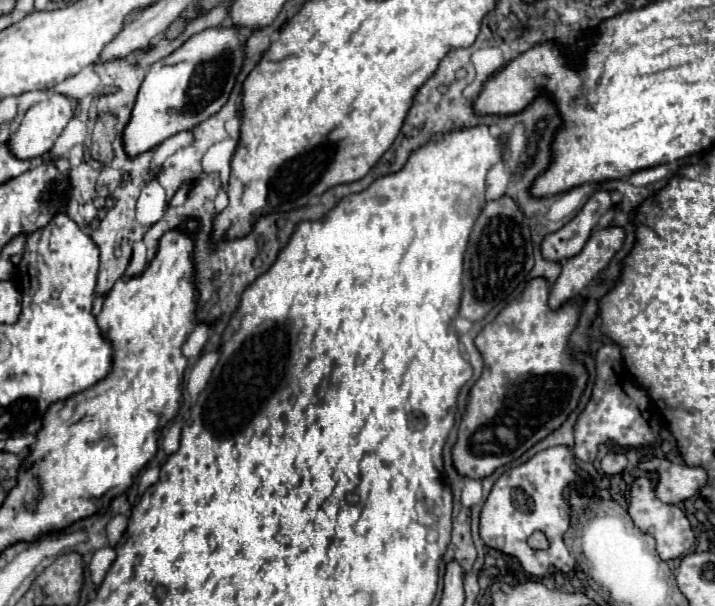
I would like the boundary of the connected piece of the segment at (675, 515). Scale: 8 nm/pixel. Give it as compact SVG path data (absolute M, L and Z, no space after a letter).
M642 476L638 478L632 488L630 488L630 504L628 504L628 514L632 516L634 524L652 534L654 540L656 540L656 550L658 550L658 556L662 560L670 560L670 558L680 558L684 556L690 546L694 544L694 534L692 534L692 528L690 528L690 522L686 520L684 512L678 508L678 506L670 506L670 504L664 504L660 502L656 496L654 496L654 488L652 488L652 482L648 476Z

